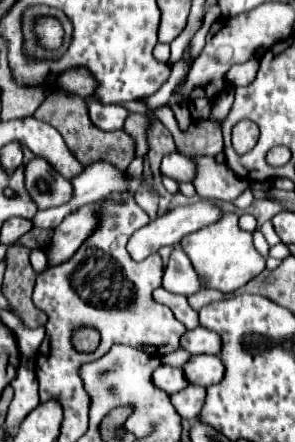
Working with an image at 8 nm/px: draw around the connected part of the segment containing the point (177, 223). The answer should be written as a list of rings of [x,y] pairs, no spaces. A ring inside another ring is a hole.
[[[197,200],[195,204],[189,204],[189,206],[179,206],[179,208],[173,208],[169,210],[165,216],[159,216],[157,220],[149,222],[147,226],[143,226],[141,230],[137,230],[133,236],[131,236],[131,242],[127,244],[129,252],[131,252],[131,258],[141,262],[145,260],[149,254],[157,252],[159,248],[163,246],[177,246],[187,234],[191,232],[197,232],[205,226],[211,226],[215,224],[219,218],[221,218],[221,208],[215,204],[215,202],[209,202],[209,200]]]

